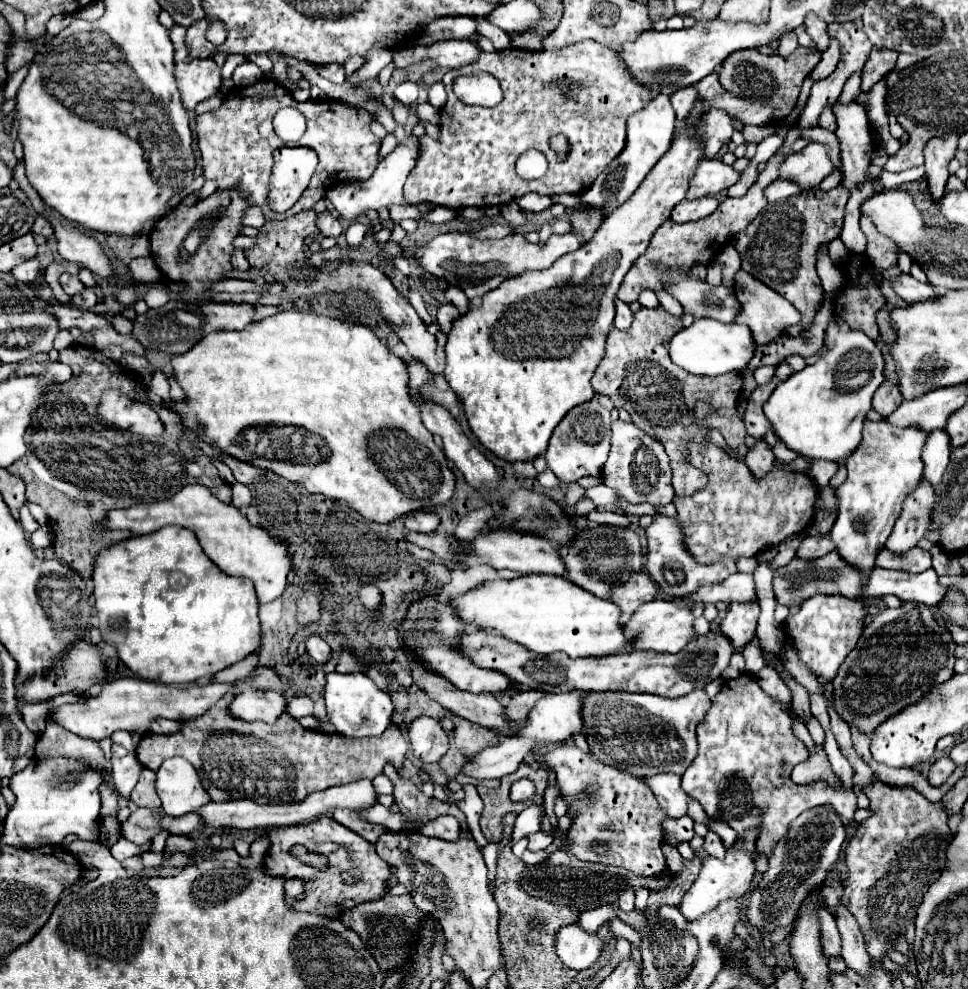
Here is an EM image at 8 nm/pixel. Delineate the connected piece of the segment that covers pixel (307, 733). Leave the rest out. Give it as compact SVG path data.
M226 694L226 698L222 702L216 702L206 714L182 722L178 732L172 732L172 734L146 732L136 750L140 764L150 770L158 770L160 764L164 762L164 758L172 758L172 756L186 758L196 768L204 790L208 790L208 794L214 802L248 798L258 804L302 802L308 794L312 794L316 790L342 786L342 784L356 782L362 778L374 780L378 774L382 774L382 768L386 762L392 762L396 768L402 768L404 754L408 750L408 738L396 724L390 724L382 736L354 740L354 738L346 738L342 734L330 736L330 734L324 734L318 730L306 730L290 714L282 714L278 718L278 722L272 726L266 722L244 722L240 718L234 718L228 712L228 704L232 702L232 698L234 698L234 694Z

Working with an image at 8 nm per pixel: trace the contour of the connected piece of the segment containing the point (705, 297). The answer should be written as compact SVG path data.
M668 270L666 292L680 300L684 312L694 314L696 318L714 318L720 322L734 322L740 312L740 304L736 302L736 294L732 288L710 286L704 280L688 276L684 270Z

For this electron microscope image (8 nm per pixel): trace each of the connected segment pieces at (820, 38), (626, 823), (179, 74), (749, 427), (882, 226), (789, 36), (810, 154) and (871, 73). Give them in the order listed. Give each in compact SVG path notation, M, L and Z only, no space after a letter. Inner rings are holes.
M808 14L804 20L804 26L806 26L806 32L812 36L812 40L816 42L816 48L820 52L824 52L830 46L830 38L826 34L826 24L816 14Z
M566 742L544 754L544 762L556 772L556 782L566 798L568 810L576 816L568 830L572 844L566 850L570 854L576 854L584 861L622 866L638 876L658 876L666 870L666 860L660 848L662 820L666 814L656 806L656 798L652 798L652 792L642 780L624 774L624 770L600 764ZM596 842L606 842L606 854L596 854L592 850Z
M174 24L170 28L170 40L174 44L174 78L180 90L180 100L186 110L194 110L194 106L212 94L218 92L222 84L220 68L212 58L194 60L188 56L184 46L186 28Z
M774 378L770 384L758 386L748 400L748 408L746 408L746 414L744 414L744 424L746 424L746 432L754 438L764 438L764 434L772 428L772 424L768 422L768 418L762 412L762 404L770 398L776 384L778 384L778 380Z
M884 190L862 202L862 216L868 216L878 232L890 236L902 250L914 252L918 236L924 234L926 224L916 210L912 196L904 190Z
M786 32L784 36L780 36L780 46L778 46L778 54L780 56L788 56L796 50L798 46L798 38L794 32Z
M812 142L800 152L792 152L782 160L778 166L778 178L796 182L800 188L810 190L816 188L832 170L834 166L828 158L828 148Z
M874 48L870 52L870 58L864 66L864 74L862 74L862 90L868 92L878 80L882 80L896 64L896 58L898 54L892 52L892 50L880 50L880 48Z

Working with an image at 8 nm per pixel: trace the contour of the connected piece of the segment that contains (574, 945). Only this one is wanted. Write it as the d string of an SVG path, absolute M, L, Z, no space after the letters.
M578 924L564 926L556 938L556 954L566 968L584 970L590 968L604 948L602 938L596 932L586 932Z

